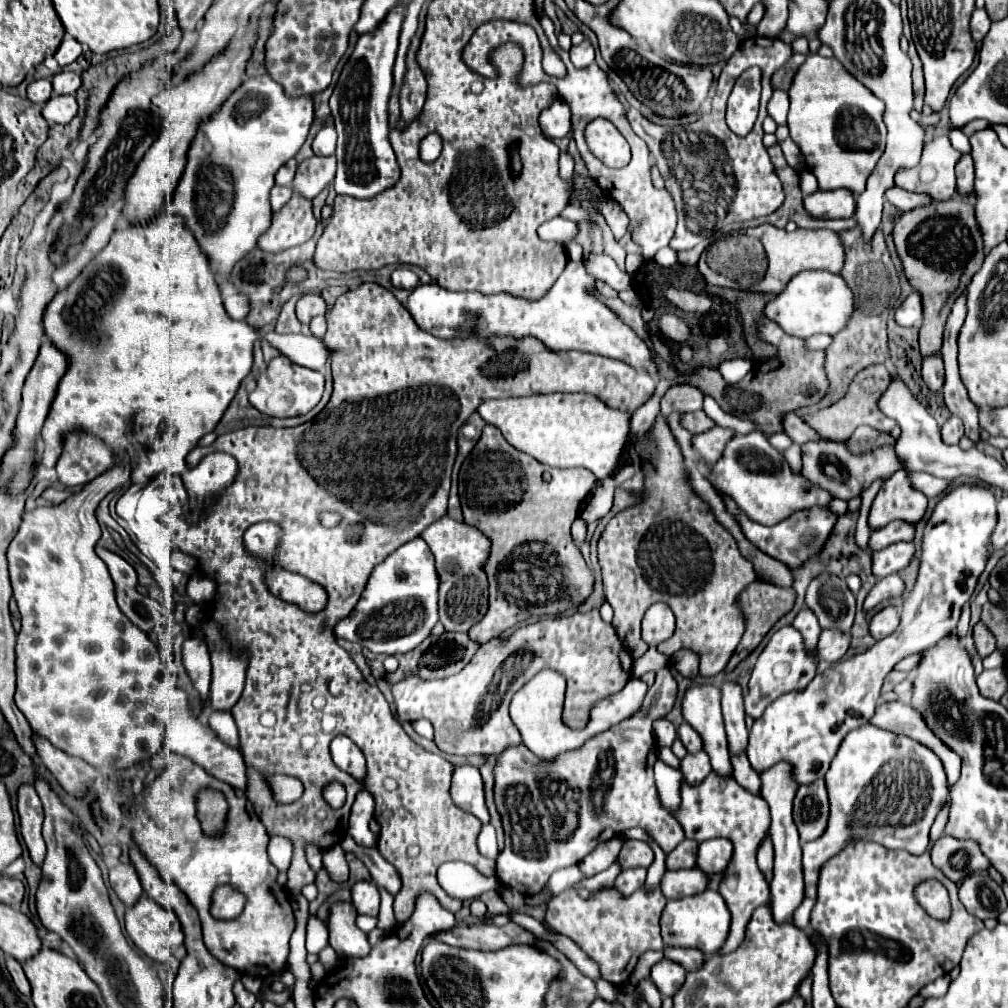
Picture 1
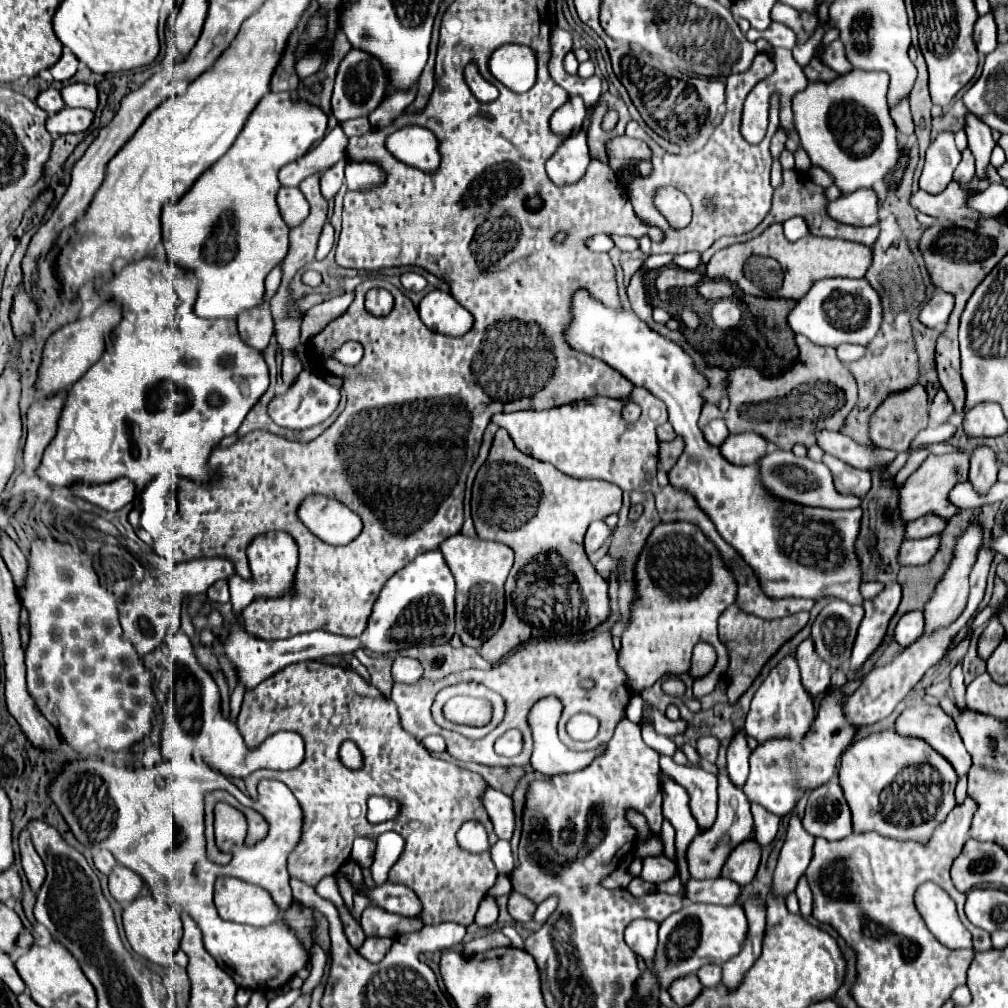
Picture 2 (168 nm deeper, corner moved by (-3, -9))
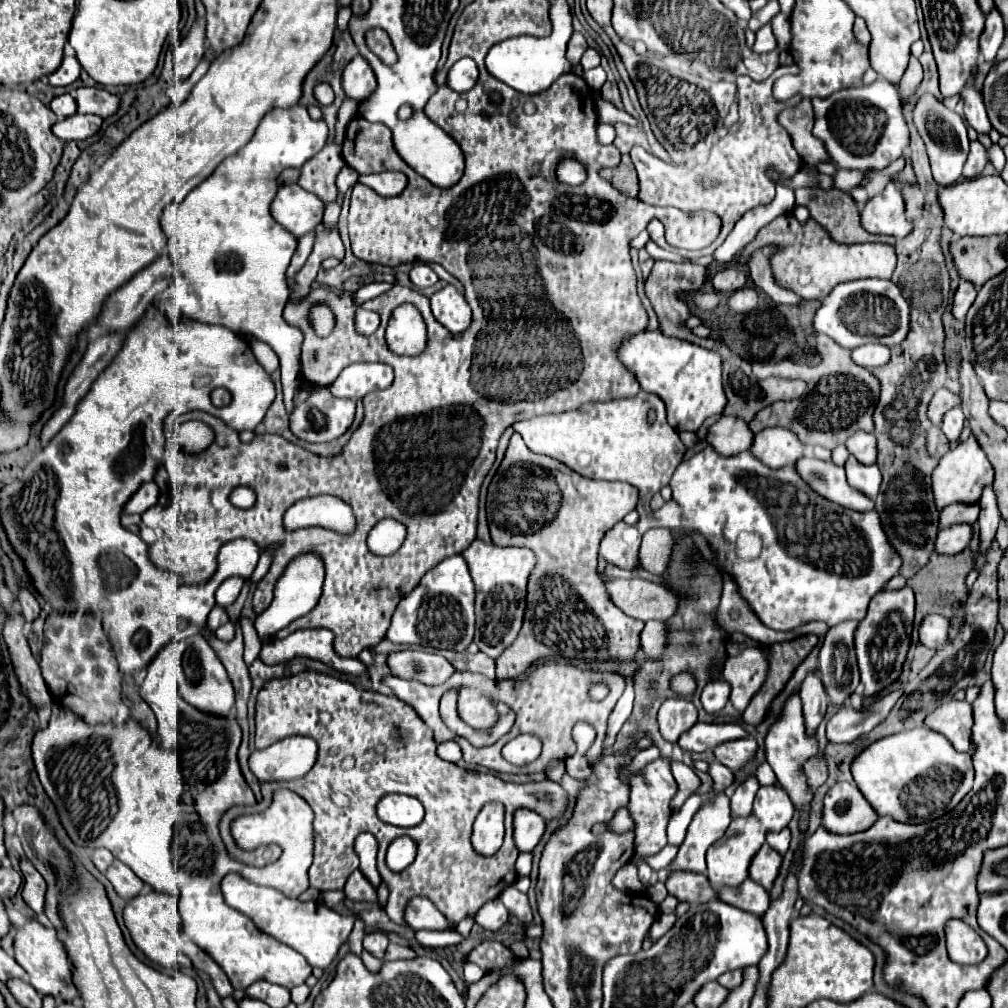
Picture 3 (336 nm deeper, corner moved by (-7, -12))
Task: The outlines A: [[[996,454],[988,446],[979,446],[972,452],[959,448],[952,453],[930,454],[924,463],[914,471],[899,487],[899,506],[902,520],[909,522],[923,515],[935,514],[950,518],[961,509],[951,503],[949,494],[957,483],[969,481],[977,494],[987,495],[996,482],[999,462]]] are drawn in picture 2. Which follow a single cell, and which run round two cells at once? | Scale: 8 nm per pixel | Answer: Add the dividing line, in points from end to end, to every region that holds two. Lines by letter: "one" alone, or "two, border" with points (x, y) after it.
A: two, border (971, 452), (968, 462), (969, 480)

